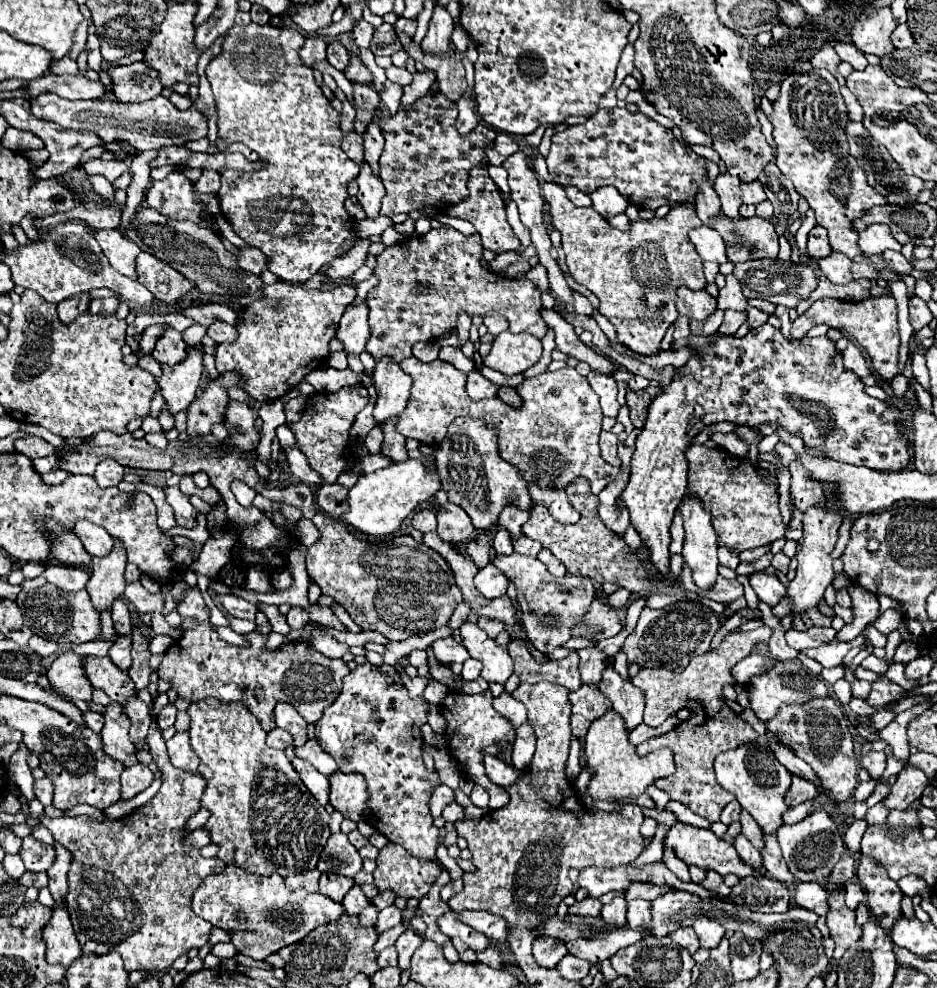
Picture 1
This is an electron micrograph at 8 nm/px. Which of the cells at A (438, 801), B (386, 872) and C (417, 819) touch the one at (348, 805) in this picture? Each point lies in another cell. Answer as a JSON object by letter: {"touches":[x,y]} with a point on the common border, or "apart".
{"A":"apart","B":"apart","C":{"touches":[366,786]}}

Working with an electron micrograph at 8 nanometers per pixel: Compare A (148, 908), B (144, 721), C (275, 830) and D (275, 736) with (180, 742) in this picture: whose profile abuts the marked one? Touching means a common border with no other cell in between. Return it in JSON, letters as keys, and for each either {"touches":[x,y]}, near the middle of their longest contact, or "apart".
{"A":{"touches":[172,763]},"B":"apart","C":{"touches":[193,751]},"D":"apart"}

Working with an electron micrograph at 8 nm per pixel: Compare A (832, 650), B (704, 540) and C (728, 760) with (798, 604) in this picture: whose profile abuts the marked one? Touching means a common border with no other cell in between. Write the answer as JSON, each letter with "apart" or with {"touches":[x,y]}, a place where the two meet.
{"A":"apart","B":"apart","C":"apart"}

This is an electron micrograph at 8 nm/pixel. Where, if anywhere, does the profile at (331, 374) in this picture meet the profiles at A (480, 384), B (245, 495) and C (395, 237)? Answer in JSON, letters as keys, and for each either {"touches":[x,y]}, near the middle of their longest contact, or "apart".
{"A":"apart","B":"apart","C":"apart"}

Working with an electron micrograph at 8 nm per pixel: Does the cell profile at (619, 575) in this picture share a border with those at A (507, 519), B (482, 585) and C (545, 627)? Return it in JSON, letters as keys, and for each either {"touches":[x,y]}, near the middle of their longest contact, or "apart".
{"A":{"touches":[524,523]},"B":"apart","C":{"touches":[585,577]}}

